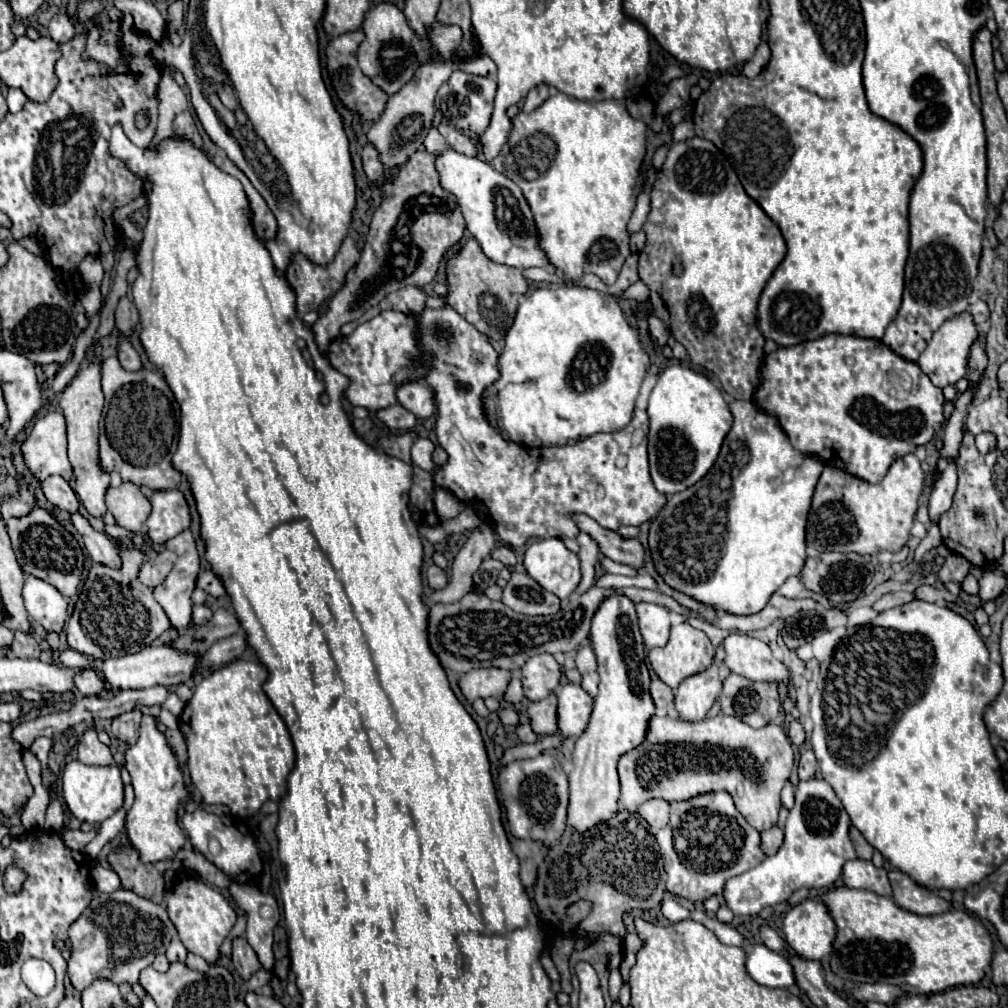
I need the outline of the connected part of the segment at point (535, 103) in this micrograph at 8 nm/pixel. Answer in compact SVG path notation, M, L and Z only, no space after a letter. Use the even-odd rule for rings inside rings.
M536 86L536 88L532 88L530 90L530 94L526 96L526 100L524 100L524 106L522 106L522 112L532 112L532 110L536 110L546 98L550 96L550 92L548 92L548 86Z

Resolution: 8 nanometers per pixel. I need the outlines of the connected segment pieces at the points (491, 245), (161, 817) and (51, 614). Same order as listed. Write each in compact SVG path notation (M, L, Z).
M432 128L424 140L426 150L434 156L434 164L440 176L440 186L452 192L460 204L466 228L478 240L484 254L498 262L514 268L546 266L542 250L538 248L538 234L532 220L532 212L522 196L522 190L504 174L496 172L488 162L476 156L464 156L456 152L436 128Z
M150 716L142 718L140 740L126 750L126 768L132 776L132 786L136 794L136 800L126 814L128 840L132 848L140 852L140 860L144 860L144 864L172 860L186 842L186 836L178 826L178 814L176 814L180 800L186 796L186 788L178 762L164 734L156 730L154 718Z
M26 576L22 596L28 616L34 624L42 626L44 630L62 630L68 604L66 598L52 584L34 576Z

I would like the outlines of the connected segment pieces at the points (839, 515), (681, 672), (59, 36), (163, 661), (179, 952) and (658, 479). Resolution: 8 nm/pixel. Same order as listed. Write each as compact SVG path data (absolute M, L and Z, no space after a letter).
M914 454L898 458L882 482L868 484L838 468L826 466L814 496L806 524L806 544L818 552L856 552L876 554L882 550L898 552L910 538L910 528L924 488L924 470Z
M680 622L680 624L672 626L668 644L662 646L662 648L652 648L648 658L650 658L652 670L658 674L658 678L664 684L668 684L672 690L676 690L678 684L684 678L694 676L696 672L704 672L704 668L712 666L712 662L714 662L714 646L710 644L710 640L706 638L704 632L692 628L688 622Z
M58 12L58 14L50 20L48 32L50 32L50 36L52 36L58 44L66 44L66 42L70 42L70 40L76 36L76 26L74 26L74 20L72 20L66 12Z
M154 644L140 650L138 654L120 656L116 660L104 660L104 662L92 660L92 668L100 668L104 676L112 682L114 690L140 690L140 688L150 688L156 684L178 686L196 678L196 660L200 660L200 656L202 652L196 652L196 656L192 656L192 652L184 652L184 656L180 656L176 648L168 648L166 644L158 644L158 646Z
M174 938L170 942L170 946L166 948L166 958L170 962L186 962L186 954L188 954L188 950L184 948L184 944L178 938Z
M672 364L660 372L648 400L648 418L650 476L656 490L664 496L696 484L716 462L724 436L732 428L732 414L720 390L704 374L682 364Z

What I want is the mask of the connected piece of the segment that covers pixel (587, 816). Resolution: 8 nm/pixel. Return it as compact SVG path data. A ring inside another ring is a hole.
M624 594L606 596L600 602L596 614L592 616L588 638L598 660L600 692L594 700L594 710L590 714L588 728L576 740L576 748L572 752L574 770L568 776L568 826L572 826L578 834L616 814L616 802L620 796L616 762L622 754L630 752L644 740L648 720L654 714L654 702L648 692L650 676L644 662L646 652L638 630L634 602L628 600L628 596Z

